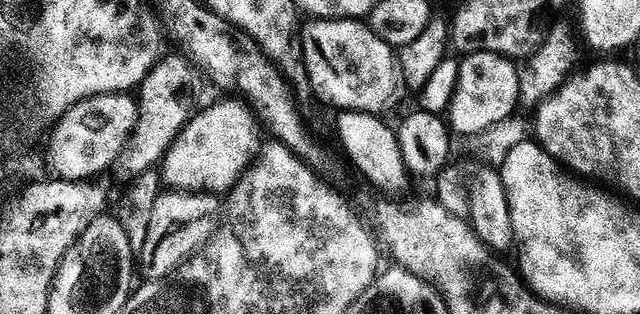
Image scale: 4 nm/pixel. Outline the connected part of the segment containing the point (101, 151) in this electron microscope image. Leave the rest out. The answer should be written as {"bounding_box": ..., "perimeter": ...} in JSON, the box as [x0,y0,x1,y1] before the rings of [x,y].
{"bounding_box":[49,92,140,183],"perimeter":[[[126,92],[97,94],[76,104],[64,117],[58,119],[49,135],[50,170],[55,179],[85,183],[94,180],[90,178],[96,177],[117,160],[126,141],[128,146],[138,126],[140,106],[130,97]]]}

